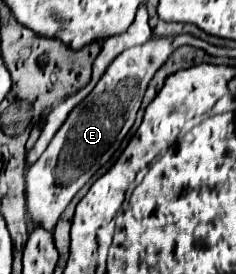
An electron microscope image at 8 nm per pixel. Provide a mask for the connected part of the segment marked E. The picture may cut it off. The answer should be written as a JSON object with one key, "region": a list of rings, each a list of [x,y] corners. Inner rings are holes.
{"region":[[[192,35],[152,37],[144,45],[126,49],[110,63],[110,67],[106,69],[98,85],[92,89],[92,93],[70,111],[68,119],[54,135],[48,149],[26,171],[26,209],[32,223],[42,223],[50,231],[54,229],[58,217],[72,201],[72,197],[122,145],[122,141],[134,125],[136,113],[142,103],[142,95],[150,79],[164,65],[170,53],[182,45],[194,45],[198,49],[208,51],[208,43]]]}

